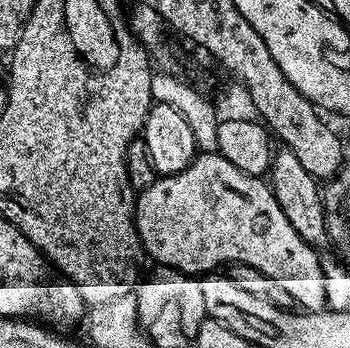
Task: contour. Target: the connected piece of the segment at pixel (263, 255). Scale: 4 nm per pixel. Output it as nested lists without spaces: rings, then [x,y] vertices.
[[[219,153],[197,154],[193,162],[189,164],[188,167],[182,169],[181,172],[153,178],[151,185],[137,194],[136,228],[138,229],[140,244],[144,246],[144,255],[147,256],[147,258],[157,259],[157,261],[164,266],[162,267],[164,269],[171,269],[173,272],[183,272],[186,275],[200,277],[205,273],[215,272],[225,265],[234,263],[250,265],[262,273],[266,273],[266,277],[274,277],[274,281],[278,281],[278,285],[282,285],[282,289],[286,289],[286,293],[290,293],[290,297],[294,297],[296,304],[303,308],[303,310],[323,311],[328,307],[328,278],[324,276],[324,263],[322,259],[316,256],[317,248],[313,246],[313,244],[307,243],[307,241],[296,232],[294,225],[290,225],[286,213],[282,213],[282,209],[274,197],[271,186],[269,186],[263,178],[251,175],[250,173],[242,173],[242,169],[234,169],[234,165],[230,165],[230,161],[226,161],[226,157],[222,157]]]

